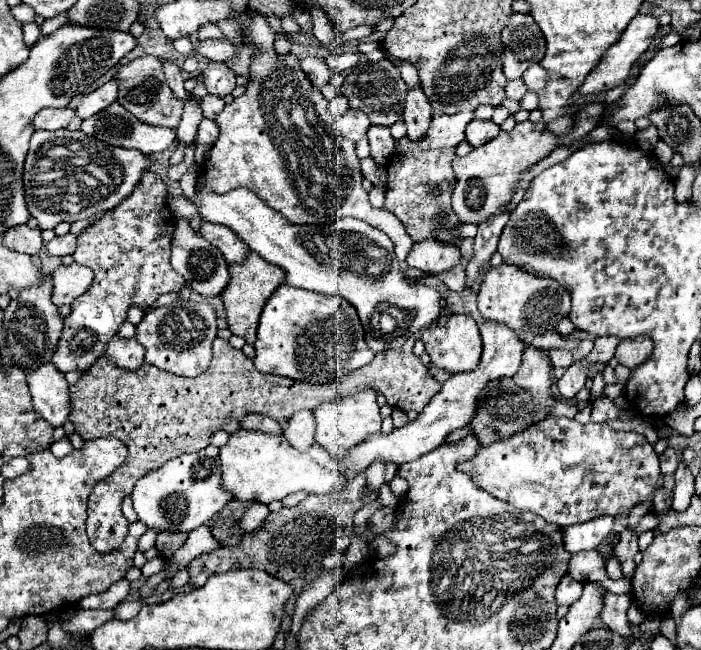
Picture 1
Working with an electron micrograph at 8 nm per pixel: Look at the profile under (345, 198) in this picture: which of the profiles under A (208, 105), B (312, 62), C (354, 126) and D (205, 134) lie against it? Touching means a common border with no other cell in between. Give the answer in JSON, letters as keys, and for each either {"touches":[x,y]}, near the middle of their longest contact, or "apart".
{"A":{"touches":[219,112]},"B":{"touches":[307,76]},"C":{"touches":[341,134]},"D":{"touches":[218,133]}}

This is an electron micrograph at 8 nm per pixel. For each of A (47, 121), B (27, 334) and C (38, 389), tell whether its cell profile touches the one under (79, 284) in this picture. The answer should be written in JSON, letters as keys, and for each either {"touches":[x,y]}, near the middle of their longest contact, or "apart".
{"A":"apart","B":{"touches":[51,293]},"C":"apart"}

